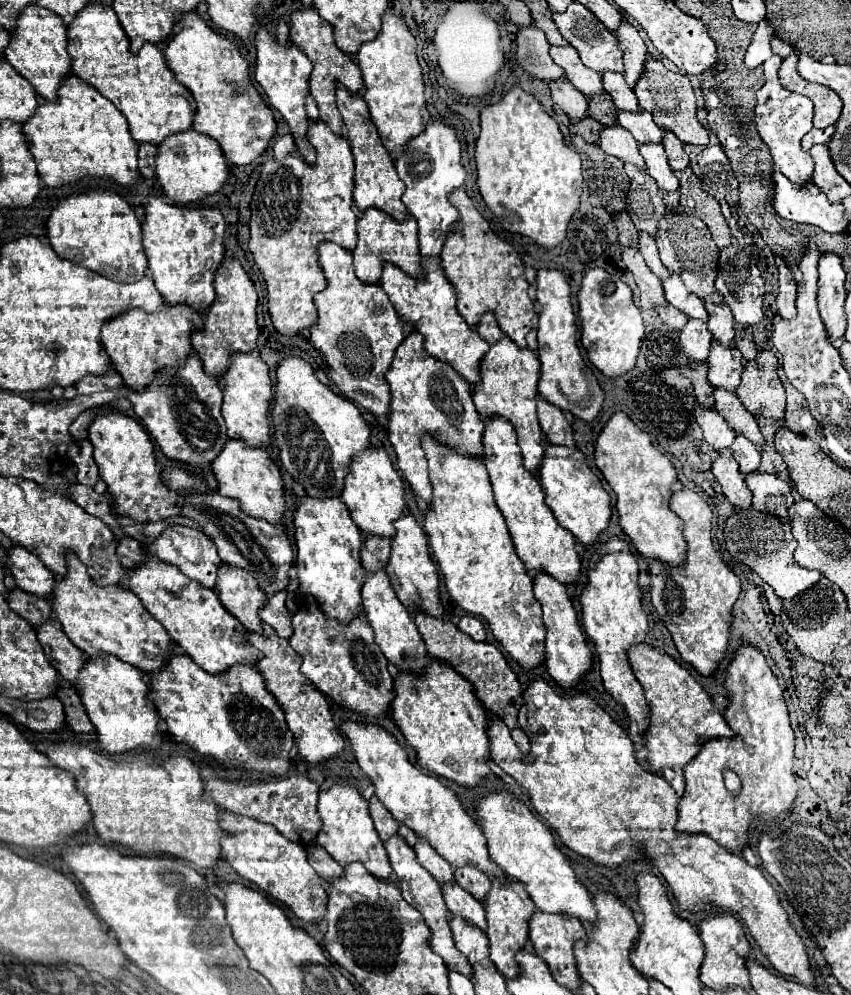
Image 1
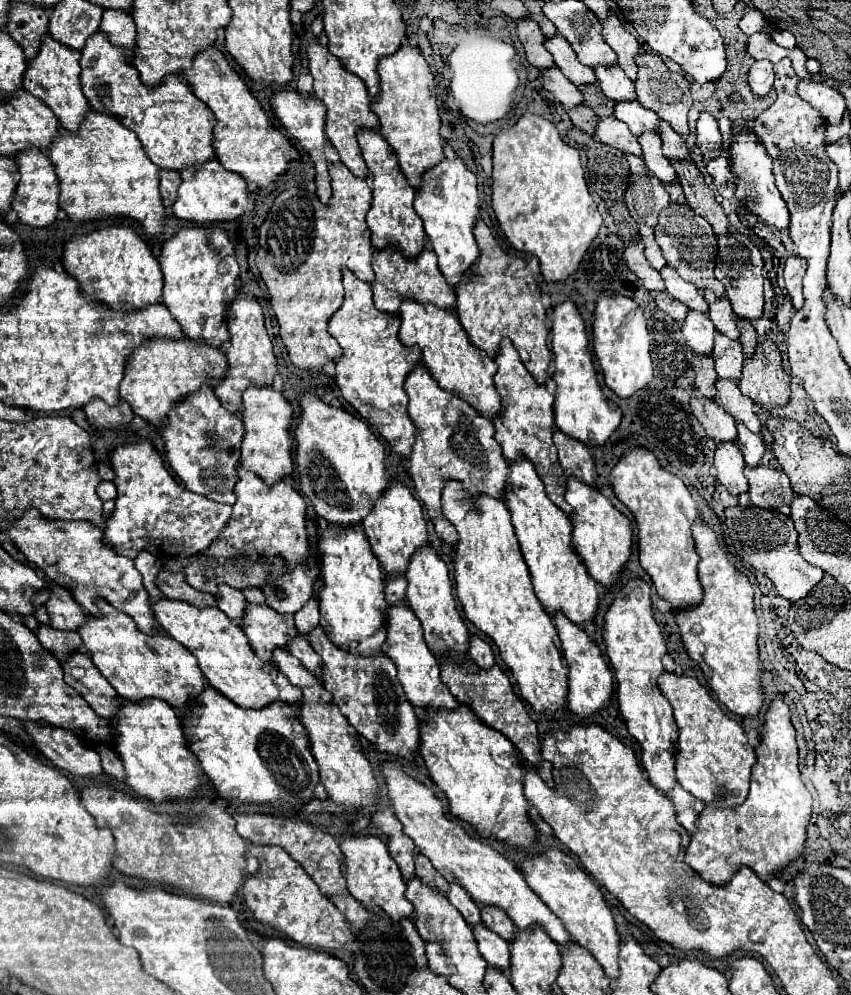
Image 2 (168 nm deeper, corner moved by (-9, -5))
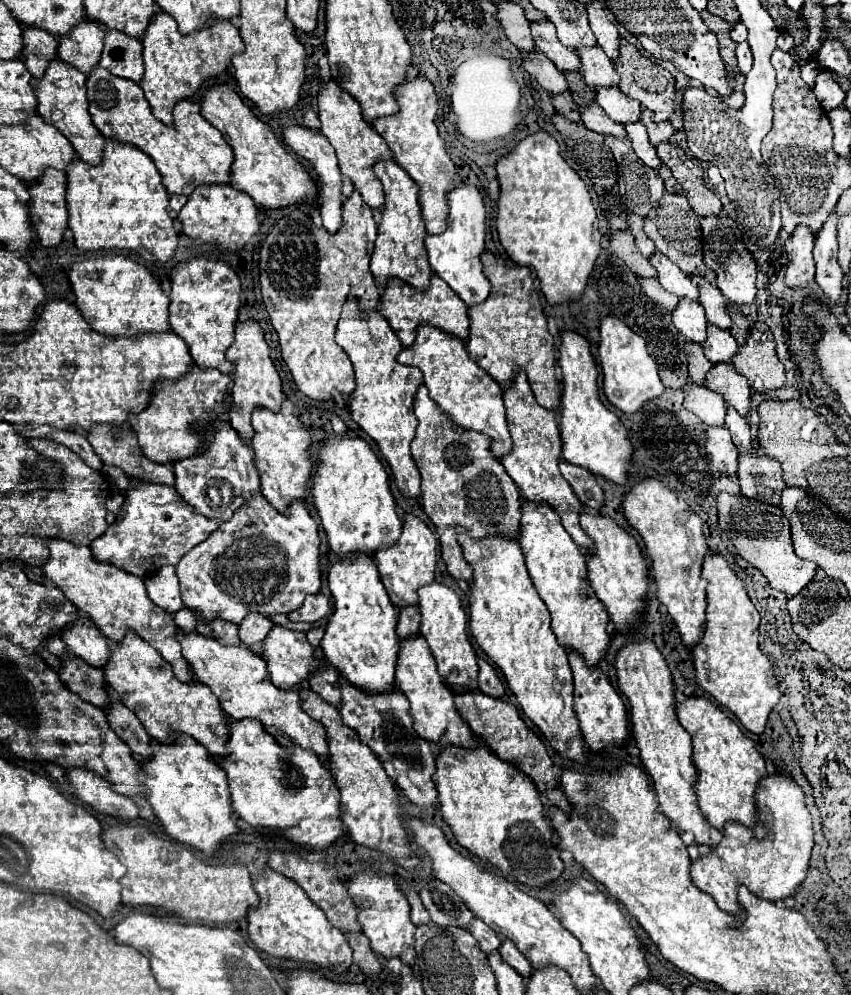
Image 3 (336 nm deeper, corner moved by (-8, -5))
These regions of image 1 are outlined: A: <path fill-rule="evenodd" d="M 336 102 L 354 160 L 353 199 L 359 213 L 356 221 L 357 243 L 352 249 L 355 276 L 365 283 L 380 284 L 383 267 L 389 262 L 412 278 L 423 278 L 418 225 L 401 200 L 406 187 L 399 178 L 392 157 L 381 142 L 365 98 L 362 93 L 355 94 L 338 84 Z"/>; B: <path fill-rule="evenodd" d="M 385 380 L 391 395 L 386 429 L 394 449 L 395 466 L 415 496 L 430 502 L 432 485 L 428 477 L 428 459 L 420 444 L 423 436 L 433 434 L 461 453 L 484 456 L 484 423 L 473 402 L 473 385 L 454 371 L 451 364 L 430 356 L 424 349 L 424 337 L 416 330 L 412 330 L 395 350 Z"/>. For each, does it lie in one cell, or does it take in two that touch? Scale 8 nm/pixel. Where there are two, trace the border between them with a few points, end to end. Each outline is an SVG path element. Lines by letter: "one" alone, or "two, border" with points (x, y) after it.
A: two, border (358, 211), (368, 206), (376, 206), (396, 220), (403, 220), (408, 214)
B: one

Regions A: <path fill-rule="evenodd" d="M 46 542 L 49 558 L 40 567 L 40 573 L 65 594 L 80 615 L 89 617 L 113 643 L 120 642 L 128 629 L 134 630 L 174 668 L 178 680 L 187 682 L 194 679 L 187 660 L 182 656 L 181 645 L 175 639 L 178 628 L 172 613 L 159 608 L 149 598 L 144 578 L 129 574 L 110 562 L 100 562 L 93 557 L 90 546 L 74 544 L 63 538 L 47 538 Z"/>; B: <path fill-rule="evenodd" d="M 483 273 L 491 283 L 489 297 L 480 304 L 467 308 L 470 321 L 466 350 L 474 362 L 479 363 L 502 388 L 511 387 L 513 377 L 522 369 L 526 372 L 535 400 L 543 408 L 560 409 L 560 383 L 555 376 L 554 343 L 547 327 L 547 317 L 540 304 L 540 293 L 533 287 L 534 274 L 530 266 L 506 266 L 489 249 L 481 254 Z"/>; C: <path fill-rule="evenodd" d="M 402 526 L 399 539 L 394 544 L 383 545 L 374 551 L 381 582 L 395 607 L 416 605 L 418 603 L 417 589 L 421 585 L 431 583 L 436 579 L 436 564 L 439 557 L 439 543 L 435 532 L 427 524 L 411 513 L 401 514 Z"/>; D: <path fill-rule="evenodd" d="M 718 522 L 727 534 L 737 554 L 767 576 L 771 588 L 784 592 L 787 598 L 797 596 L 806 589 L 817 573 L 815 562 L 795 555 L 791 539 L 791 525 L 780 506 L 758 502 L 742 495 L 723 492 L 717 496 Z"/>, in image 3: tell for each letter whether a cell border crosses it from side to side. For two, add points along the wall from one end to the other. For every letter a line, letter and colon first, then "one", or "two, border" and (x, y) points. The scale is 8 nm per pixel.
A: one
B: one
C: one
D: one

